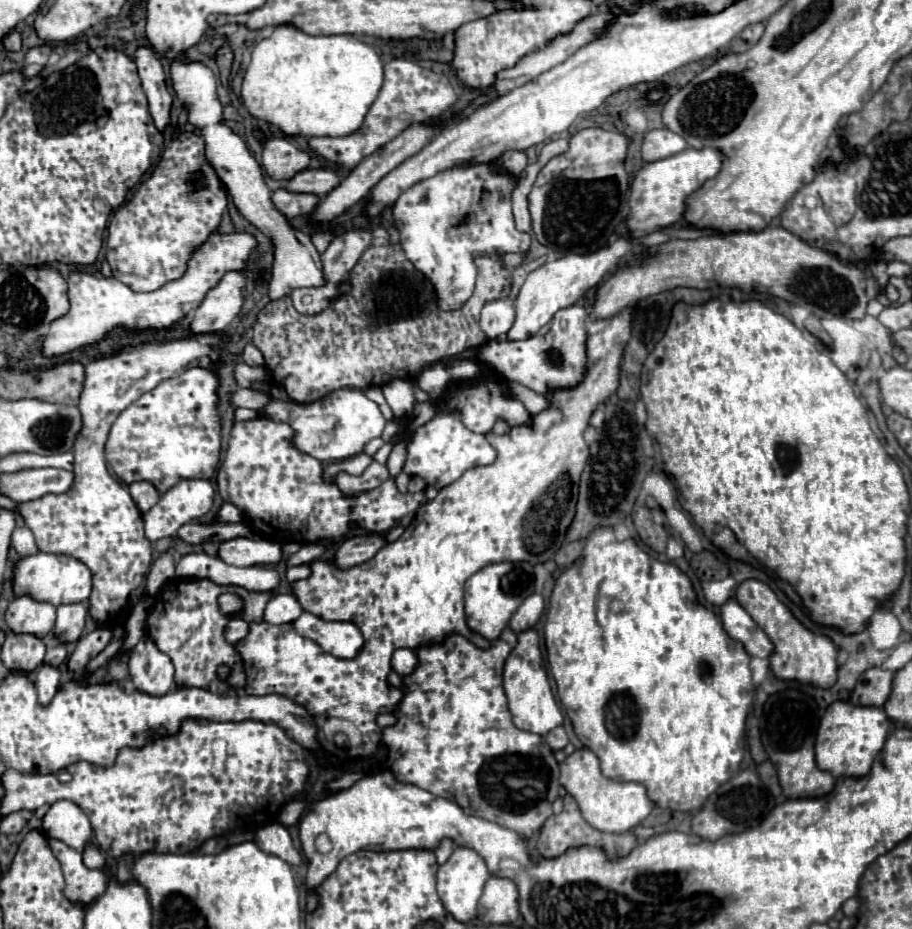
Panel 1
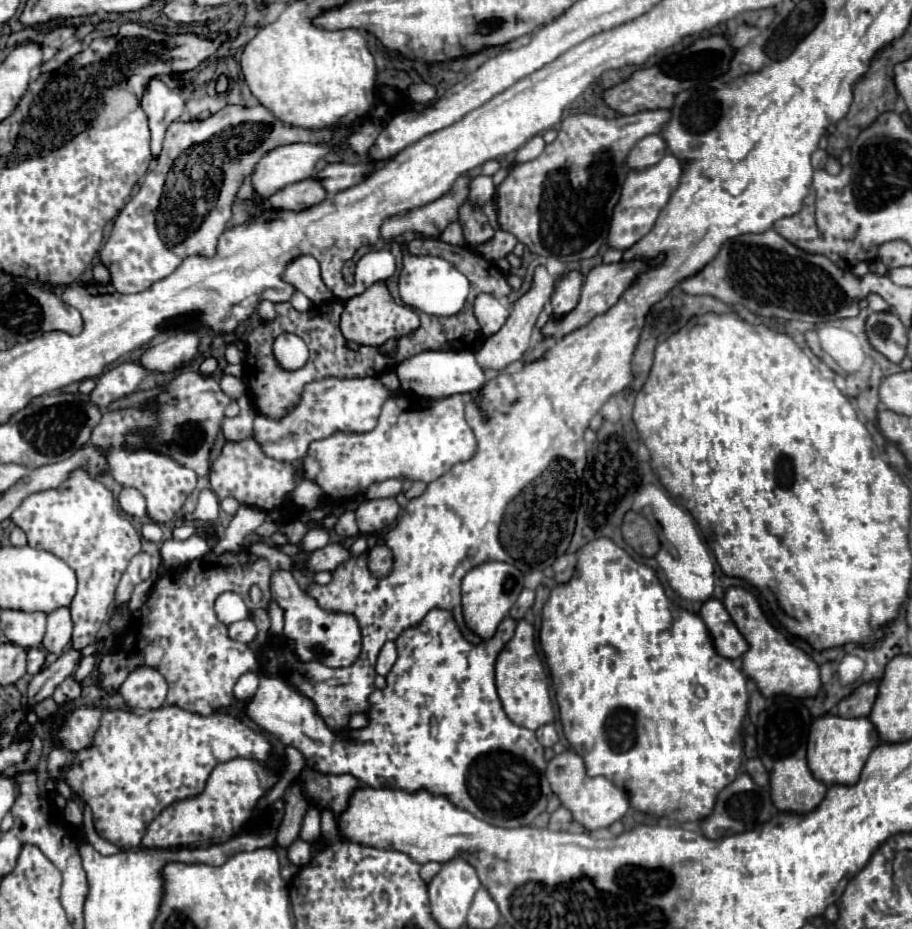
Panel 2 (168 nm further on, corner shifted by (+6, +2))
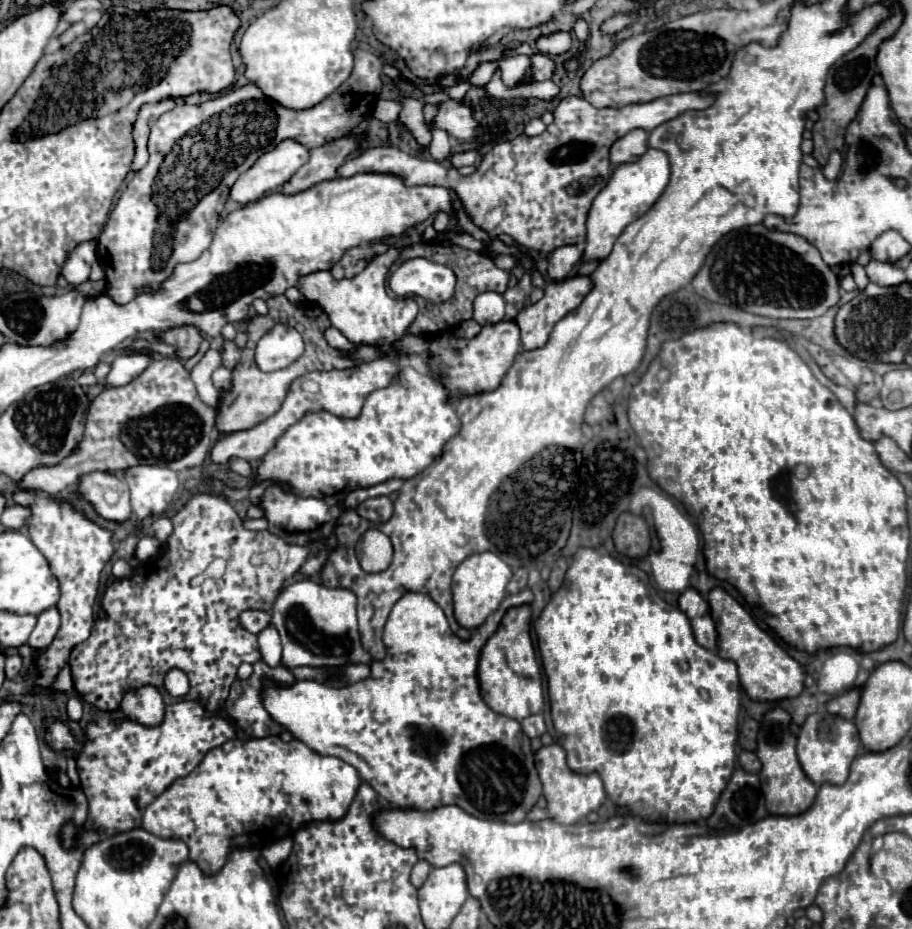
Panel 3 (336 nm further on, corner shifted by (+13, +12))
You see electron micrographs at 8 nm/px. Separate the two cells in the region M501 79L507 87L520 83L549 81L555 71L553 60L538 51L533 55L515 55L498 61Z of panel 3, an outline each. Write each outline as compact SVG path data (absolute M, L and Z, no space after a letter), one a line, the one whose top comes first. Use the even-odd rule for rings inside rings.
M538 51L531 55L532 67L528 76L524 79L524 83L549 81L552 79L555 71L555 63L553 60Z
M515 55L498 61L498 70L501 72L501 79L507 87L515 87L524 83L532 67L531 55Z

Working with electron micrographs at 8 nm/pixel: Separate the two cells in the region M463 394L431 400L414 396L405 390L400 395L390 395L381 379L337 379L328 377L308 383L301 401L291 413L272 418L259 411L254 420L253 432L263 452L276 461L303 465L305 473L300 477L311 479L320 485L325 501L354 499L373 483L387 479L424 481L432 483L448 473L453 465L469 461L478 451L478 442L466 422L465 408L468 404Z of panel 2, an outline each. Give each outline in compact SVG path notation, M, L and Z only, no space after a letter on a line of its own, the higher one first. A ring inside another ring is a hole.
M328 377L308 383L301 401L291 413L281 418L272 418L259 411L254 420L253 432L263 452L276 461L299 464L310 452L314 441L322 441L335 433L368 433L377 425L382 407L390 396L381 379L337 379Z
M405 390L400 395L390 395L385 401L375 428L368 433L335 433L322 441L314 441L310 452L301 461L305 473L300 477L311 479L320 485L325 501L343 501L354 499L365 492L373 483L387 479L424 481L432 483L448 473L453 465L469 461L478 451L478 442L471 427L466 422L465 408L468 404L463 394L444 397L442 400L431 400L414 396Z

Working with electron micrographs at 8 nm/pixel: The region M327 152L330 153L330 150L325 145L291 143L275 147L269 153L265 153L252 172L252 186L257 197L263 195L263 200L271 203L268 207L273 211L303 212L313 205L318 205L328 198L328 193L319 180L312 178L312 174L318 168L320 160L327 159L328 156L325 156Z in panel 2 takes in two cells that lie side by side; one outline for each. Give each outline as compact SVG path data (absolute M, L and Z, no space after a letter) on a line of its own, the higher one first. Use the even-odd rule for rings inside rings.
M291 143L275 147L269 153L265 153L255 166L254 172L252 172L252 186L257 197L260 198L260 195L263 195L263 200L267 200L287 185L312 178L312 174L318 168L320 160L327 159L328 156L325 156L327 152L330 153L330 150L325 145Z
M310 178L287 185L267 198L266 203L271 203L268 207L273 211L303 212L313 205L318 205L325 198L328 198L328 193L325 192L320 181Z

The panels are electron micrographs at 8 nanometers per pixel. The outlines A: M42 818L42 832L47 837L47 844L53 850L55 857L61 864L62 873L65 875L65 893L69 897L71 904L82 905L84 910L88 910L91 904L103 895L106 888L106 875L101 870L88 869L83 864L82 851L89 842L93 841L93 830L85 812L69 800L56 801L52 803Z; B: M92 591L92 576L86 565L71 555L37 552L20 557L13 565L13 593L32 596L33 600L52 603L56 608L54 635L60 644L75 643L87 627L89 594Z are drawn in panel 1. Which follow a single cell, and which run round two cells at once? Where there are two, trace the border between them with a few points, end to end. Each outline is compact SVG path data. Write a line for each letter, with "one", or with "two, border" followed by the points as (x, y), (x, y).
A: two, border (47, 837), (58, 838), (81, 852)
B: two, border (86, 603), (84, 601), (72, 602), (55, 607)

